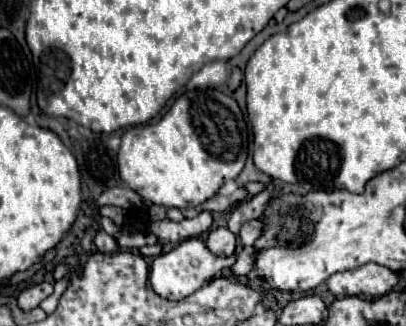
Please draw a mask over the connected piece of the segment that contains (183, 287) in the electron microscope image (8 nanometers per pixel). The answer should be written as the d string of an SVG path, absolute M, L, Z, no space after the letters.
M238 224L238 230L233 232L237 237L234 254L227 258L214 256L214 254L206 248L204 240L200 240L200 238L184 240L184 242L180 242L178 246L174 246L170 252L156 256L154 262L152 262L152 266L150 266L150 276L148 276L150 288L152 288L158 296L162 296L164 300L184 300L186 296L194 294L194 292L196 292L198 288L202 288L208 280L220 276L232 262L235 262L236 256L238 256L240 250L243 248L243 245L238 240L240 226L241 224Z

